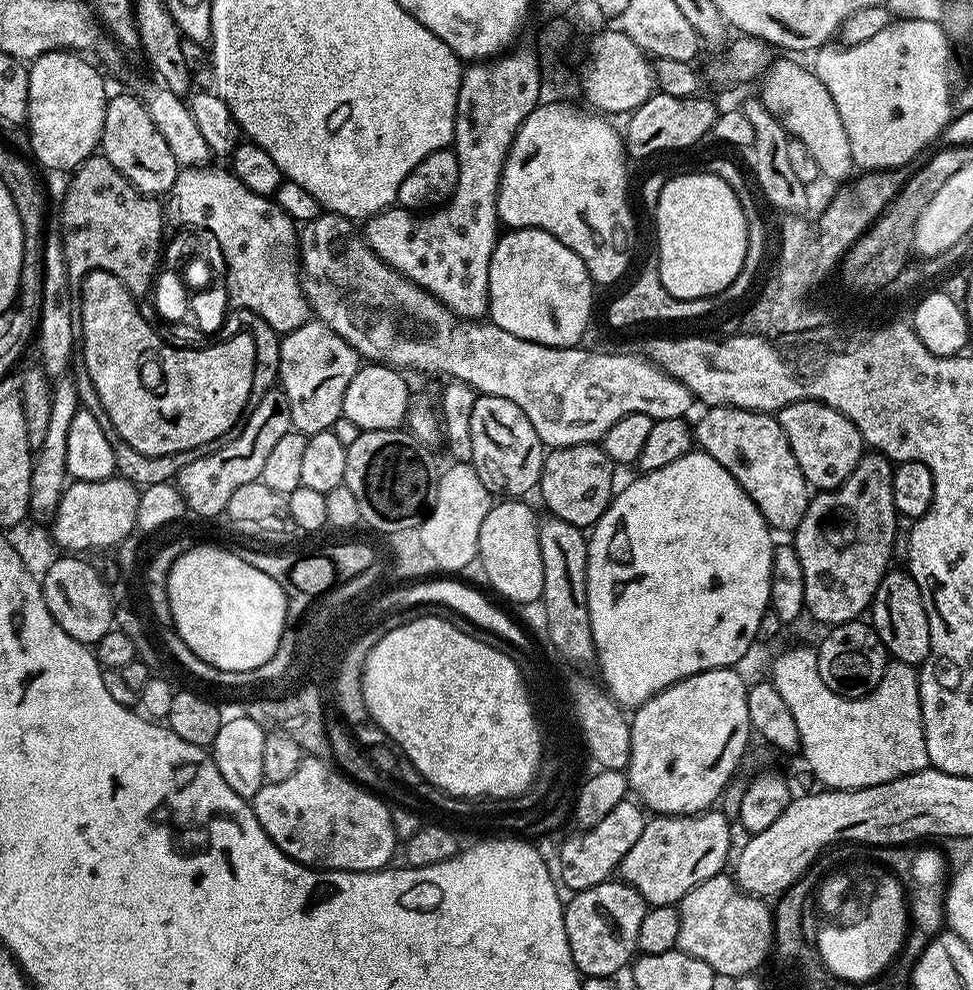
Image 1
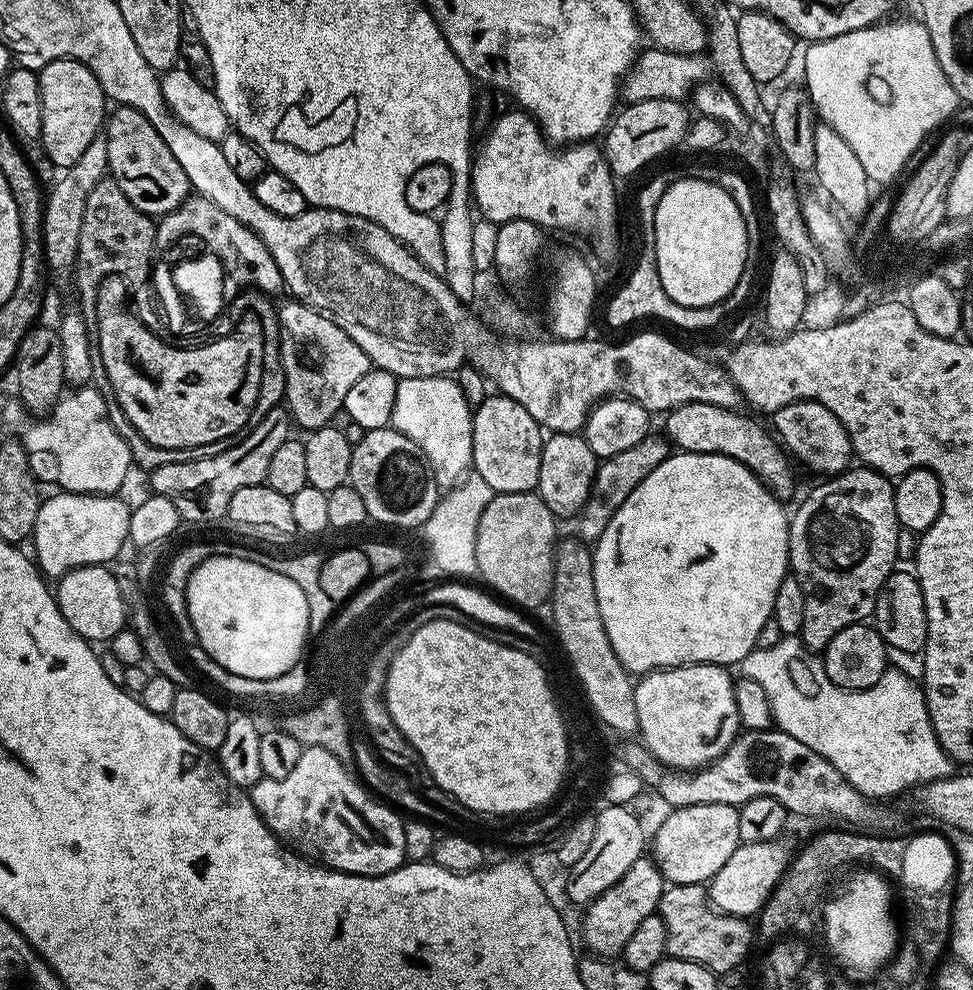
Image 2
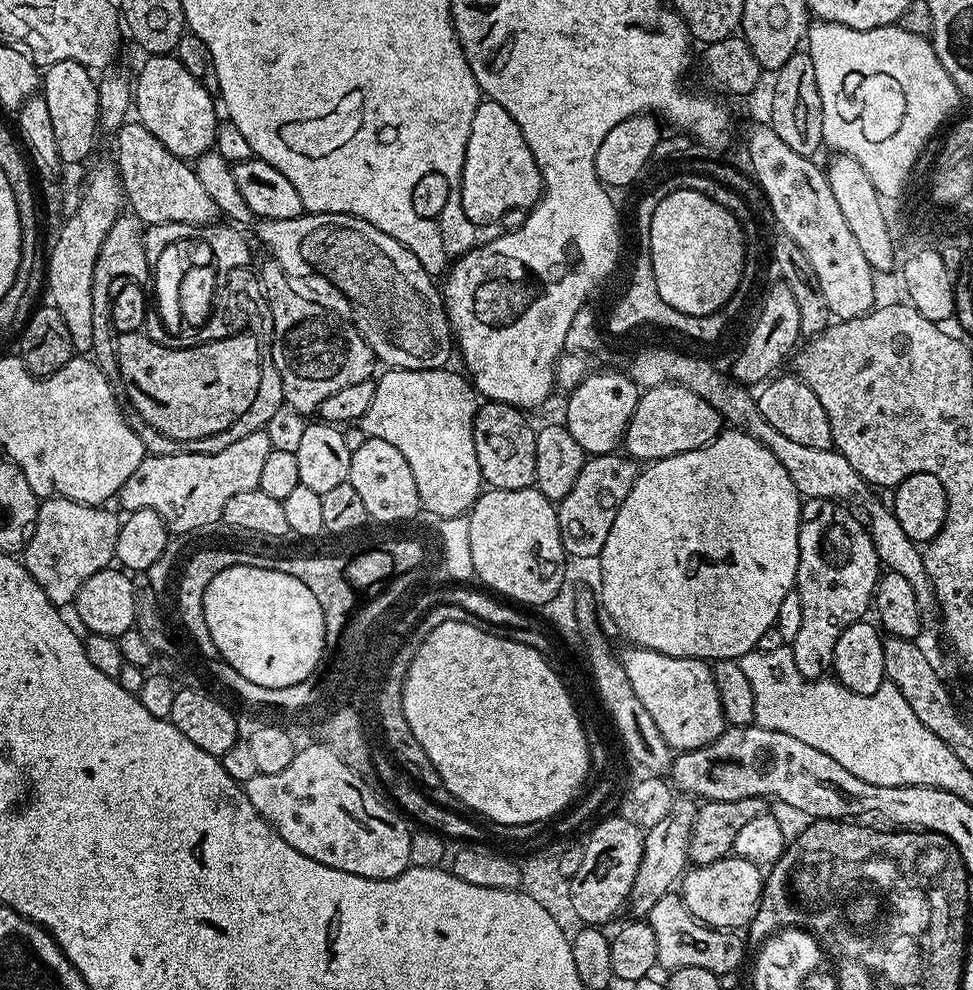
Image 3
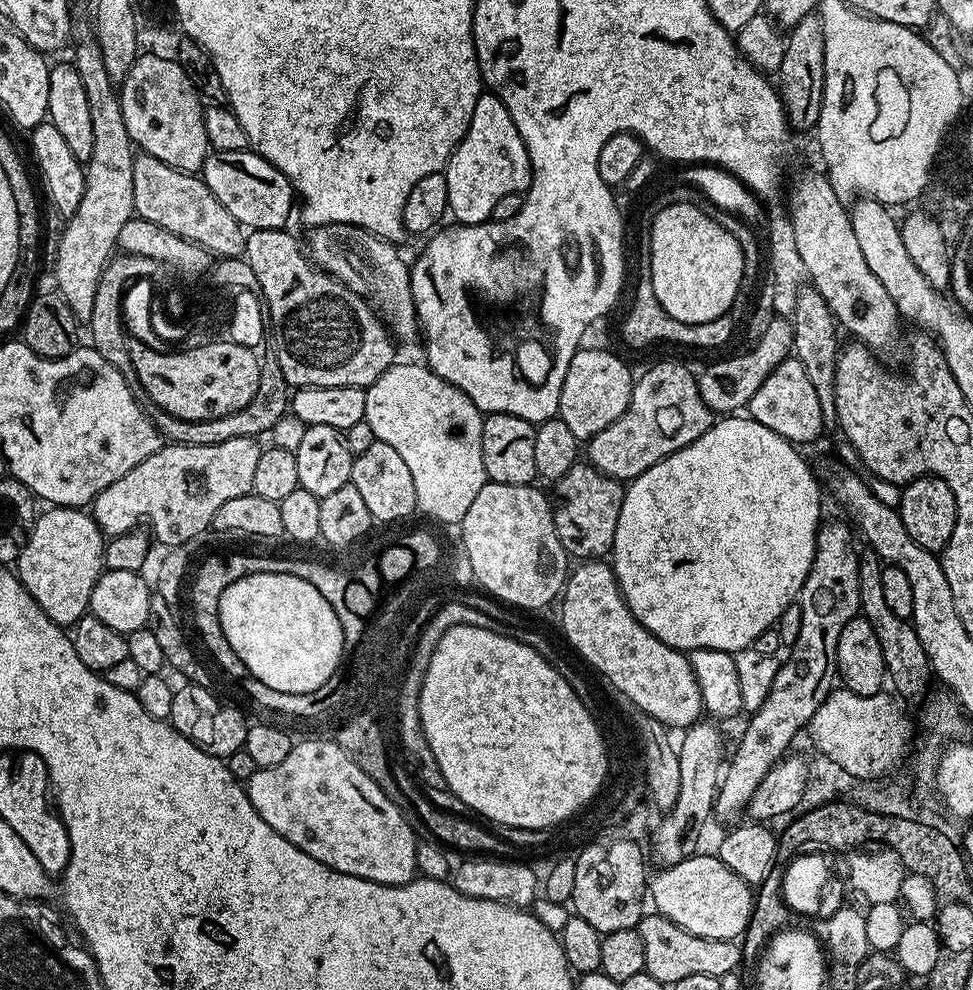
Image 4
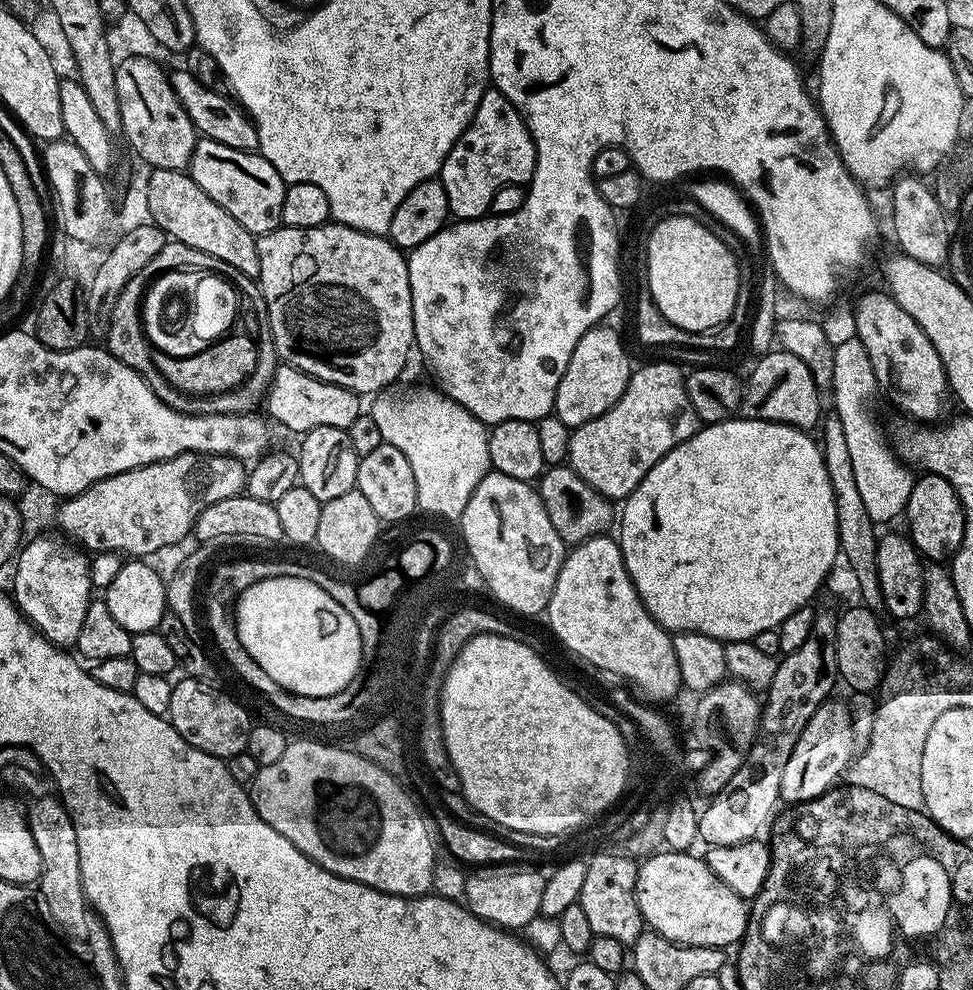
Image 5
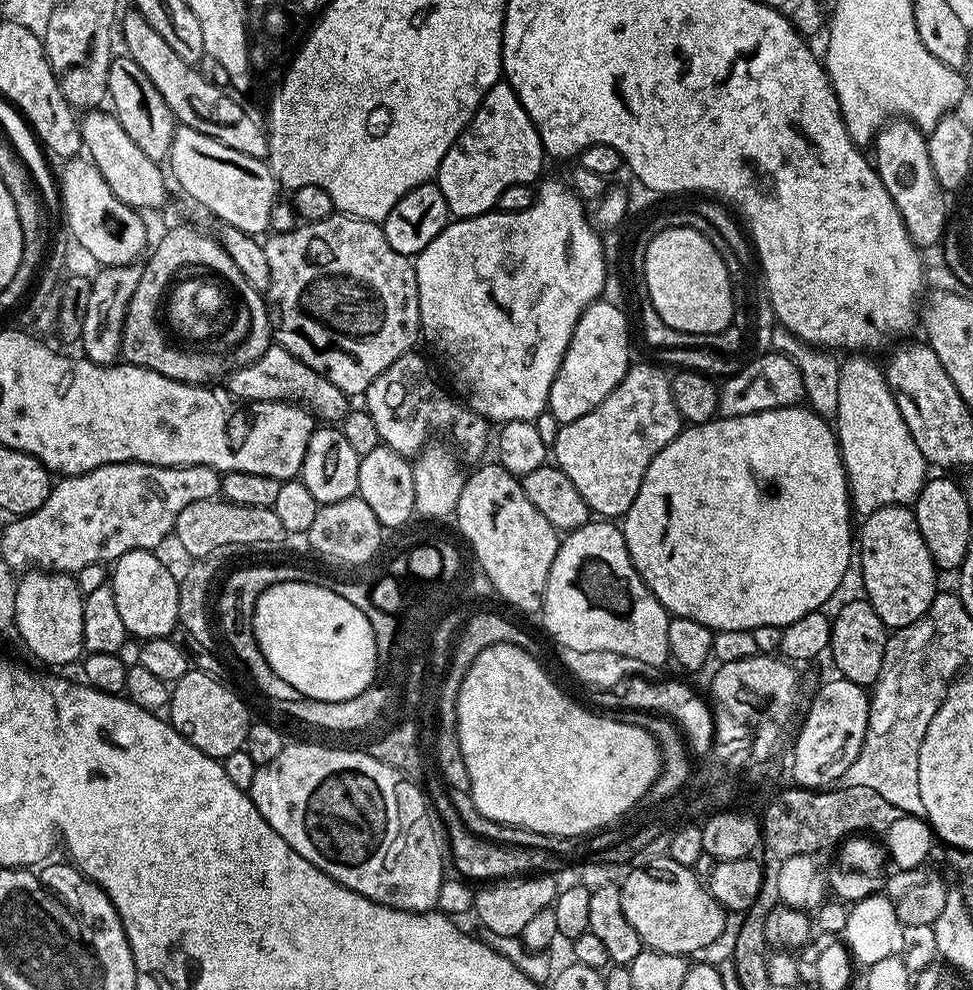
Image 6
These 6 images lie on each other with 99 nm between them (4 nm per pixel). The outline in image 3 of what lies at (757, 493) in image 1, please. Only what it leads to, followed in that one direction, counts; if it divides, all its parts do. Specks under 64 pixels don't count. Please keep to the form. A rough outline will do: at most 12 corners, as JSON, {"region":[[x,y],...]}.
{"region":[[681,384],[641,391],[622,448],[641,462],[705,448],[721,414]]}

